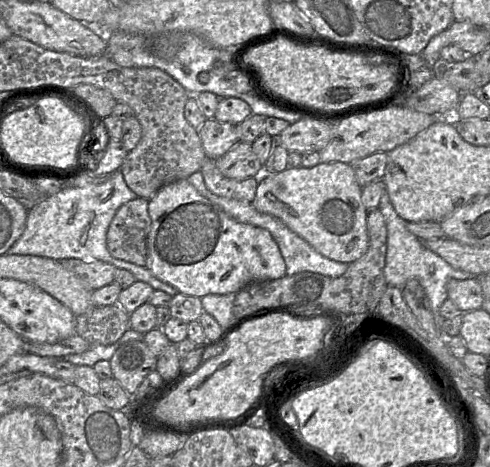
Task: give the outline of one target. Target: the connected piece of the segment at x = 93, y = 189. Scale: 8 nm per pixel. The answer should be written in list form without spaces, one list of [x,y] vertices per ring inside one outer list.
[[[120,169],[98,184],[63,187],[56,194],[28,209],[25,230],[6,254],[33,255],[53,260],[76,258],[83,261],[107,262],[117,268],[130,271],[138,281],[148,283],[155,290],[161,290],[173,297],[178,293],[177,289],[159,280],[146,266],[117,259],[108,250],[107,232],[117,210],[137,197],[127,186]]]

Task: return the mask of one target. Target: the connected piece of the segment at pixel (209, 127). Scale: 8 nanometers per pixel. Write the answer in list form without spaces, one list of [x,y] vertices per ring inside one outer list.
[[[206,119],[198,133],[206,157],[210,159],[218,159],[240,142],[236,125],[215,119]]]

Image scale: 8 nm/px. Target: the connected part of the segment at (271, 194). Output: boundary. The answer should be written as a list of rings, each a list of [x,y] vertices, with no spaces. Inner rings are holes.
[[[342,162],[319,163],[305,168],[286,168],[276,174],[259,177],[253,206],[262,213],[281,220],[291,231],[304,239],[318,253],[330,260],[350,264],[362,257],[368,249],[366,220],[368,210],[361,200],[362,188],[358,185],[351,164]]]

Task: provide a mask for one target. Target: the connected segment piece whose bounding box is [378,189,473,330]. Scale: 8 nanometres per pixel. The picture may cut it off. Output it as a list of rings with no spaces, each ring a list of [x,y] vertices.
[[[386,189],[383,190],[378,209],[384,217],[387,228],[386,259],[383,270],[387,286],[403,289],[408,280],[417,279],[428,297],[434,319],[442,330],[442,323],[445,318],[440,315],[439,309],[443,302],[448,299],[446,290],[448,280],[451,278],[466,280],[473,276],[453,268],[439,255],[427,249],[423,242],[407,229],[406,221],[396,213]]]

